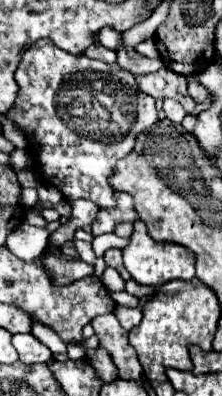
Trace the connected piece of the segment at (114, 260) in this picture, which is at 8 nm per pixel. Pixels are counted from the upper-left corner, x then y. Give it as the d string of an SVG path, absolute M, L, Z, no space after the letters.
M111 248L111 250L107 250L105 252L105 264L107 266L111 266L111 268L115 268L121 276L123 276L123 280L131 280L131 274L125 270L125 266L123 266L123 260L121 260L121 250L117 250L117 248Z

